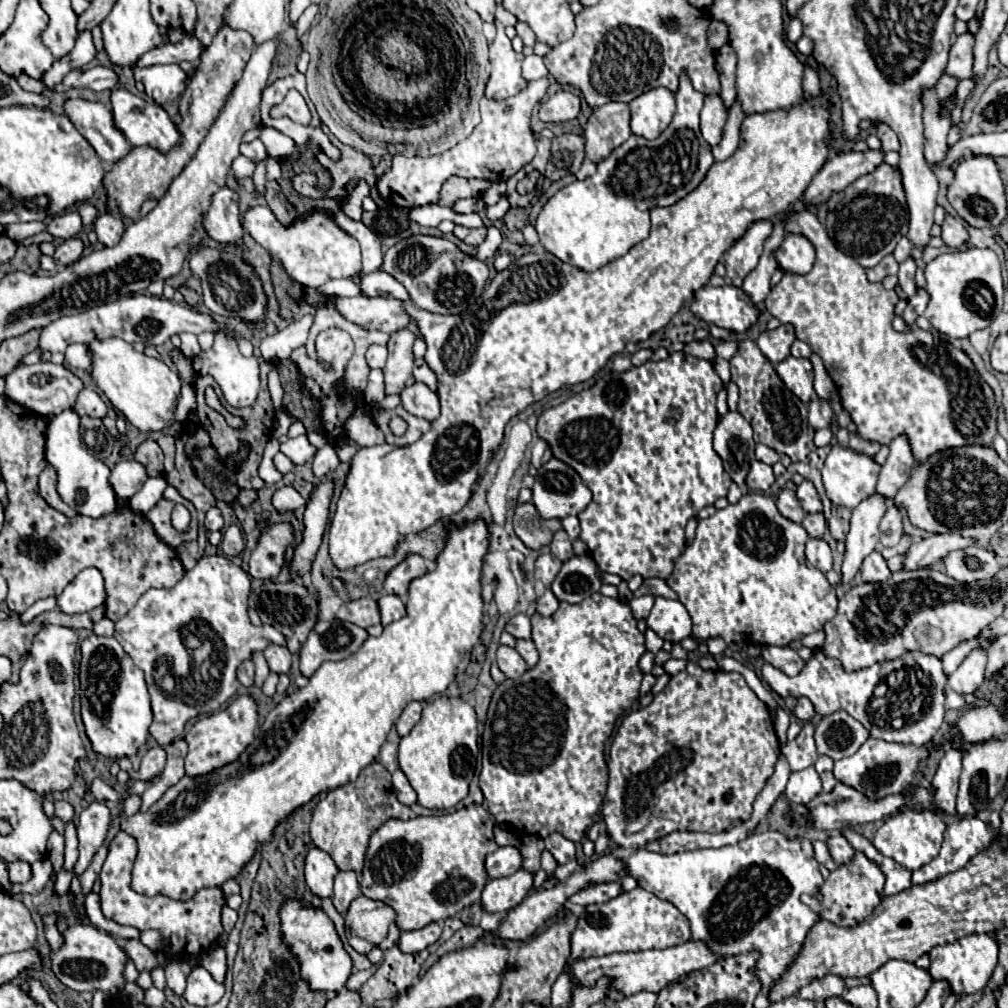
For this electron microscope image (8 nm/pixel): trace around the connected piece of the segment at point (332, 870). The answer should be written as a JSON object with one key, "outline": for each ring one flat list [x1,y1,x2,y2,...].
{"outline":[[311,846,307,860,305,860,305,880,307,886,311,888,311,892,319,898,331,898,333,896,333,878,339,872,339,868,335,866,333,858]]}

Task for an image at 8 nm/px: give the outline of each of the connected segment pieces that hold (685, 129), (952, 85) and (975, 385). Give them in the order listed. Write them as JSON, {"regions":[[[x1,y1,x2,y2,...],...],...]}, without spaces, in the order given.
{"regions":[[[683,72,675,92,677,110,659,138,647,140,631,134,627,142,615,148,611,156,597,166,591,178,583,182,575,180,551,196,535,222,545,250,567,264,591,272,645,240,651,230,649,210,655,206,671,206,687,196,701,184,715,162,711,146,699,130,703,98,705,96,693,88,687,72]],[[947,74,941,76,935,90,927,90,923,94,925,112,923,112,923,124,925,124,925,160,929,166,937,166,945,160,947,154,947,134,951,130,951,116,939,114,939,102,951,94,955,94,957,82,955,78,947,78]],[[805,210,787,220,787,232,805,236,817,252,811,272,803,276,785,274,767,296,767,312,783,324,793,324,797,338,807,342,821,356,829,376,841,396,843,408,851,414,857,434,863,440,889,444,899,434,905,434,911,444,915,462,923,464,931,454,961,446,993,446,997,436,997,406,993,390,981,380,973,362,963,350,957,350,931,332,913,328,909,334,893,330,893,308,899,300,895,290,885,290,881,284,869,282,865,270,847,254,839,252,827,236,817,216]]]}

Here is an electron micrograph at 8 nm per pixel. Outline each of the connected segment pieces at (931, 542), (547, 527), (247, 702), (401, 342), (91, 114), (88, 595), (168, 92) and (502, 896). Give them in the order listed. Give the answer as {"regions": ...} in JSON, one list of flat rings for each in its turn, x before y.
{"regions":[[[933,534,929,538,915,538,903,554,903,570,927,568,939,560,943,560,953,550,963,550,971,546,971,538,963,538,959,534]],[[531,502,519,504,513,514,513,526,515,534,519,540,531,548,531,550,541,550,543,546,551,544,553,534,561,528,559,520,543,520,535,506]],[[241,694,235,698,225,710,199,718,193,728,185,734,185,740,189,744,189,754,185,758,185,770,189,776,207,774,219,766,225,766,227,762,233,762,239,758,239,754,253,742,255,730,257,730,257,702,251,694]],[[397,330,391,334,387,348,389,358,383,368,385,374,385,394,399,394,405,386,413,384,413,332,409,330]],[[69,100,65,104,65,114,91,142,103,162,119,162,133,150,125,134,113,124,113,112,107,106,87,100]],[[85,568,81,570,67,586,65,590,59,594,59,608,65,614,81,614,81,612,89,612,93,608,97,608,99,604,105,602,105,592,101,596,101,584,105,586,105,580,101,582,101,572,97,568]],[[157,64,149,68,135,68,135,80,145,84,145,94,157,104,167,104,179,98,187,86,187,74,177,64]],[[517,870,513,876,507,878,493,878,487,882,481,906,485,912,507,912,515,908,533,886,533,876,527,870]]]}

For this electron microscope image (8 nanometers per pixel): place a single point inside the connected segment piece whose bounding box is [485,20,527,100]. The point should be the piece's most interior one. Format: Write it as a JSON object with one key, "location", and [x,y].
{"location":[505,80]}

